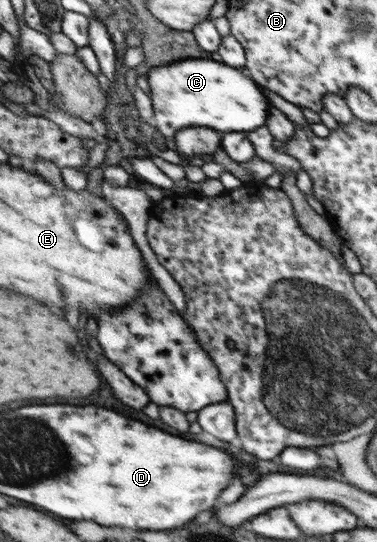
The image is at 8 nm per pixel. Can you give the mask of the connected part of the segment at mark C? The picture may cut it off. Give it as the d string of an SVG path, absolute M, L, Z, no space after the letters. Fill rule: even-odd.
M182 59L165 65L149 67L148 73L143 76L150 90L153 118L152 130L162 134L162 142L169 143L180 128L206 126L214 128L219 133L241 132L247 133L267 122L272 105L251 77L239 68L221 63L218 59Z

